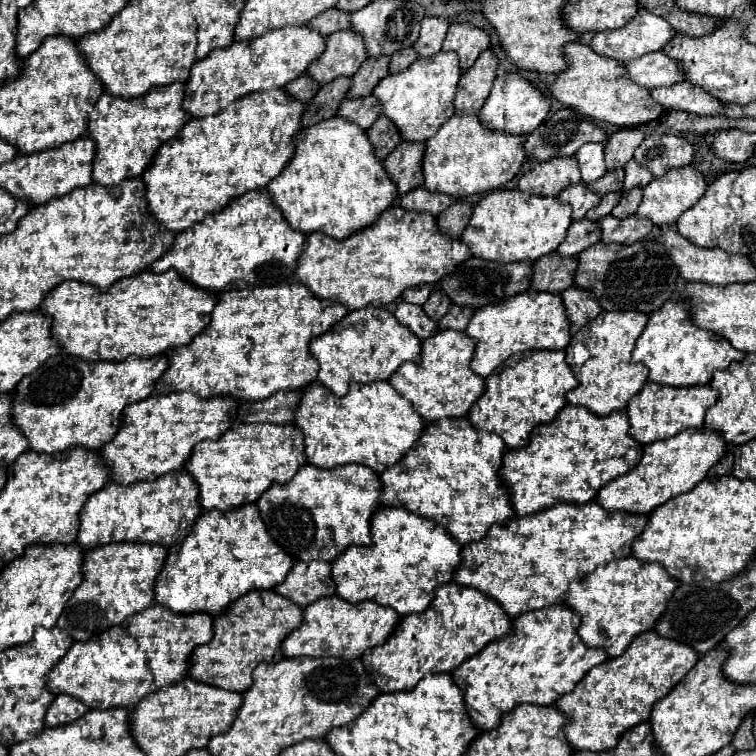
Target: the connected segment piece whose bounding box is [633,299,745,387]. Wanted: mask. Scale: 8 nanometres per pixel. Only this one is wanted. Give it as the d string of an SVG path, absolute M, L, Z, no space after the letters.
M679 299L665 303L659 311L649 315L649 323L633 349L633 361L649 367L649 381L671 387L707 385L715 371L729 367L731 361L743 361L745 353L737 351L725 337L697 327L689 307L689 301Z

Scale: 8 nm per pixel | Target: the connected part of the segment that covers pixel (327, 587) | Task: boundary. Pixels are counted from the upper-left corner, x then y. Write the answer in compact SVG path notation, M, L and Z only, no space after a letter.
M301 561L291 569L287 579L275 587L275 591L305 609L321 597L335 595L331 565L325 561Z

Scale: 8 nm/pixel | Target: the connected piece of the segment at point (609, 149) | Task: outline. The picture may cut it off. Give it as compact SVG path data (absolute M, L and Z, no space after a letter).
M619 131L613 133L605 145L605 163L607 169L623 167L629 159L633 159L633 151L643 143L645 133L643 131Z

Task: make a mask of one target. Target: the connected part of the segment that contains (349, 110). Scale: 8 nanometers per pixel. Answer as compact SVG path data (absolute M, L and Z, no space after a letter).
M373 95L361 99L345 99L339 109L339 117L357 123L363 129L369 129L379 115L381 115L381 105Z

